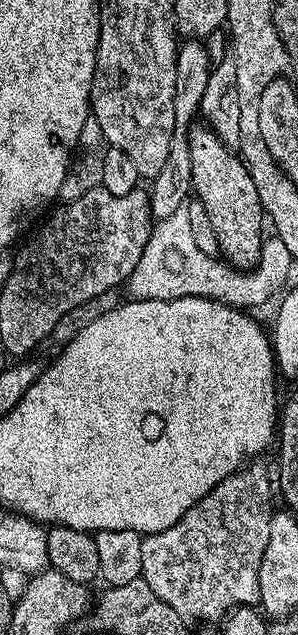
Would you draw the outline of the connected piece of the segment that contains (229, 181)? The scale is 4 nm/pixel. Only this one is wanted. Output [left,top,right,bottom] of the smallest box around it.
[187,124,265,268]

